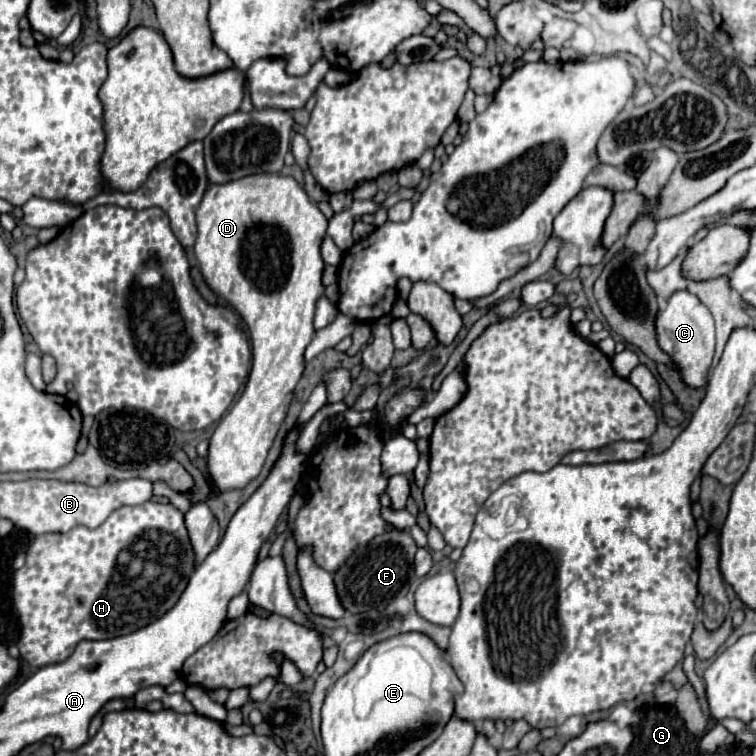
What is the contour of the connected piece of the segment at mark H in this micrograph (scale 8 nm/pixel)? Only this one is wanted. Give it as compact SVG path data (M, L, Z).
M148 501L144 505L134 505L134 507L120 507L116 509L98 529L88 529L88 527L74 527L68 533L46 533L46 535L38 535L34 539L34 543L30 545L30 549L26 551L26 563L22 569L18 569L14 573L14 589L12 589L12 597L14 597L14 607L18 611L20 623L24 623L22 633L20 633L20 641L18 641L18 649L22 659L26 659L32 667L44 667L50 663L58 663L68 659L76 645L84 639L112 639L112 637L120 637L120 635L128 635L134 633L154 621L158 621L162 615L166 615L180 599L180 595L184 593L190 575L196 567L196 557L194 557L194 549L184 525L184 513L180 509L176 509L172 503L154 503Z

